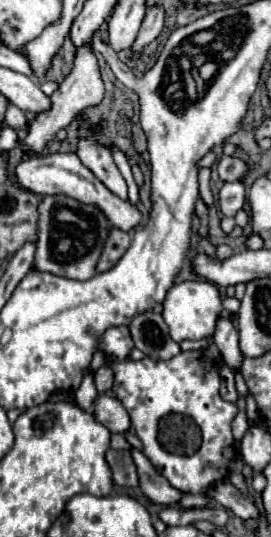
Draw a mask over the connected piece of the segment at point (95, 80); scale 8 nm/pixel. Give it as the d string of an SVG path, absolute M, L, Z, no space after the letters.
M86 42L86 44L82 44L82 48L76 48L72 72L58 84L58 90L50 98L52 98L52 108L36 116L34 124L30 126L30 130L28 130L26 138L24 138L24 150L22 152L26 152L26 148L30 148L30 156L40 154L46 148L48 140L60 128L66 128L72 122L76 112L80 112L82 108L88 108L88 106L98 106L102 102L104 84L102 84L102 78L100 78L100 66L98 66L98 58L96 58L96 54L92 50L92 42Z

